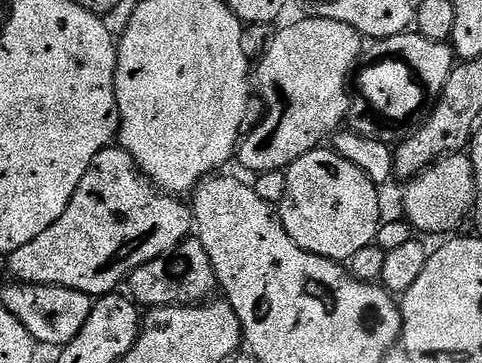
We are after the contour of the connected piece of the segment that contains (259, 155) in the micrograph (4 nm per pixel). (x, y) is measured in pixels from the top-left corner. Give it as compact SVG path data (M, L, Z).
M300 19L304 20L282 29L269 42L260 69L254 72L259 99L264 99L264 121L238 145L238 161L251 174L284 172L295 160L321 147L348 115L350 77L361 59L362 37L342 22Z

